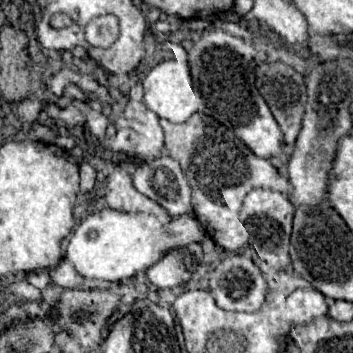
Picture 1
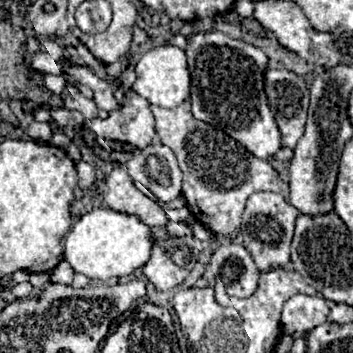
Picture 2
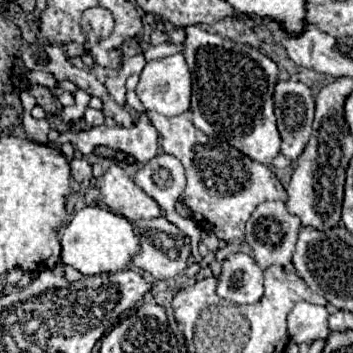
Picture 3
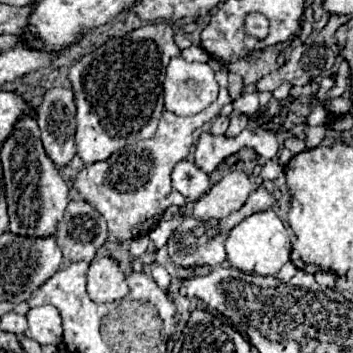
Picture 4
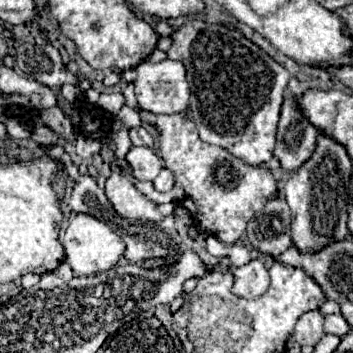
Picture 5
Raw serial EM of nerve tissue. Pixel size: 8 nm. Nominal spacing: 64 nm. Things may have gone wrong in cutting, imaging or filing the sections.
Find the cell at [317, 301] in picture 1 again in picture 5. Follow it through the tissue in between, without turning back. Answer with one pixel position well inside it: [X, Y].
[310, 327]

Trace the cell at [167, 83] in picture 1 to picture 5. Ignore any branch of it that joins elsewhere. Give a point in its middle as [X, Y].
[162, 87]

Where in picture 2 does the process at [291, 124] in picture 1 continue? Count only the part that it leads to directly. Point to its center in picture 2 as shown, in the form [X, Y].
[287, 93]

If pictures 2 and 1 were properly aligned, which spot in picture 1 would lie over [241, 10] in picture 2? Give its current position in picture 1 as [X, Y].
[240, 7]

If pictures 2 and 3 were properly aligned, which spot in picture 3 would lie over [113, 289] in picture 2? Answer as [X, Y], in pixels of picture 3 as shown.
[109, 283]

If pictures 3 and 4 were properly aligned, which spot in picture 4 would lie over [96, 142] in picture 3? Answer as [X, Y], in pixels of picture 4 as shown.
[256, 142]

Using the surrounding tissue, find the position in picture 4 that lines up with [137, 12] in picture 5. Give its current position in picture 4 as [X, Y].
[215, 12]

